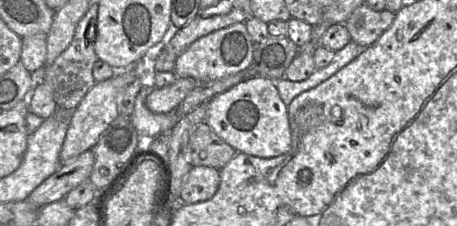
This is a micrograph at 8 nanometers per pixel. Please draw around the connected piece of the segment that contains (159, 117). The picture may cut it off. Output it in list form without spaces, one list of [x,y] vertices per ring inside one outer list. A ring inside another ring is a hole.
[[[141,85],[136,96],[134,111],[130,115],[141,138],[141,144],[160,134],[169,134],[181,117],[177,115],[177,110],[167,113],[153,113],[147,108],[146,97],[154,88],[154,85]]]

